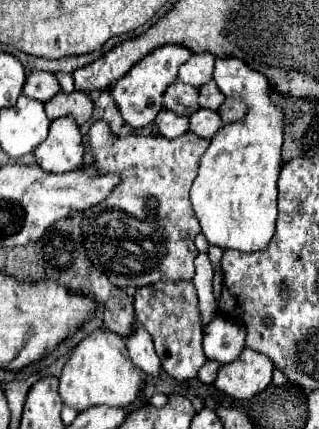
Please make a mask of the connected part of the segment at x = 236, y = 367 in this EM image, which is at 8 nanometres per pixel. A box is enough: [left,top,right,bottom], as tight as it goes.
[214,348,274,400]

